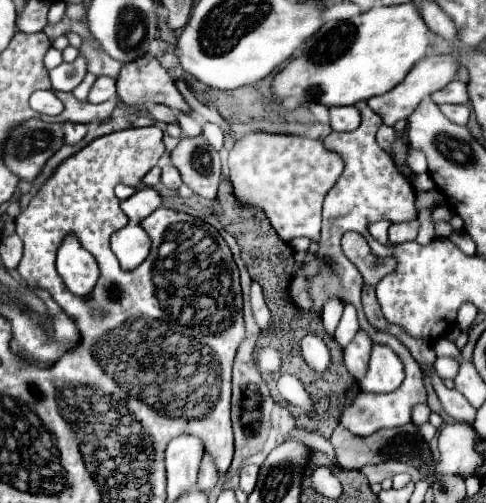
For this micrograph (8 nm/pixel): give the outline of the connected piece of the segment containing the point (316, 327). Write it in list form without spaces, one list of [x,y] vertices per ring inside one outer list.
[[[221,181],[221,187],[219,187],[219,207],[217,207],[217,215],[223,223],[223,227],[237,239],[239,247],[241,247],[241,257],[249,269],[249,275],[253,281],[257,281],[261,287],[263,287],[263,293],[265,293],[265,301],[269,305],[269,311],[271,311],[271,327],[267,331],[261,333],[261,339],[257,343],[257,349],[259,347],[273,347],[279,351],[281,355],[281,369],[277,373],[267,373],[265,379],[271,383],[271,393],[273,393],[273,381],[281,375],[281,373],[289,373],[289,375],[297,375],[299,381],[305,385],[305,389],[311,393],[319,413],[315,413],[315,417],[307,417],[305,413],[301,413],[301,409],[297,407],[289,407],[289,411],[293,413],[293,417],[297,419],[297,425],[299,429],[307,429],[307,431],[317,431],[321,433],[325,439],[331,437],[333,429],[335,429],[335,423],[339,421],[339,409],[333,407],[329,403],[329,397],[325,397],[325,389],[335,389],[335,393],[339,395],[339,389],[345,389],[345,365],[343,365],[343,351],[341,347],[335,343],[335,339],[329,337],[329,351],[331,351],[331,367],[325,369],[325,373],[315,373],[307,363],[305,359],[301,357],[301,349],[299,349],[299,343],[301,339],[307,334],[314,334],[321,338],[324,338],[326,333],[323,327],[321,317],[319,315],[309,315],[301,309],[297,309],[291,299],[289,299],[289,281],[293,277],[293,273],[297,271],[297,261],[293,259],[293,249],[289,243],[285,243],[271,227],[271,223],[267,221],[267,217],[257,211],[257,209],[247,209],[247,207],[241,207],[231,191],[231,185],[227,181]]]

